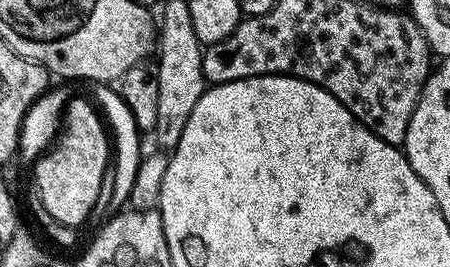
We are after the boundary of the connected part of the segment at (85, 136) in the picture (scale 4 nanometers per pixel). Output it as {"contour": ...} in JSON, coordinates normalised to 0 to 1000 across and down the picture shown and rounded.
{"contour":[[[158,371],[142,416],[142,461],[133,506],[118,528],[116,551],[84,588],[76,629],[80,730],[142,846],[171,858],[191,820],[202,820],[222,727],[224,674],[240,644],[249,599],[249,539],[240,521],[240,479],[220,408],[198,371]]]}

